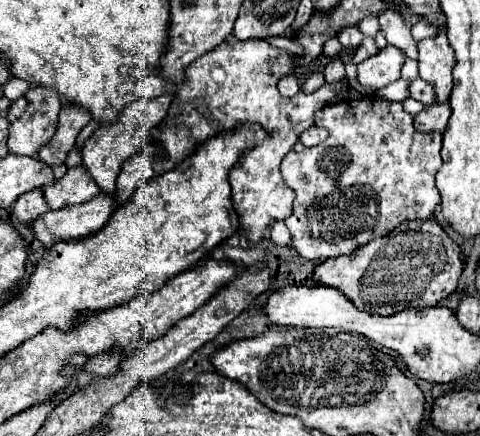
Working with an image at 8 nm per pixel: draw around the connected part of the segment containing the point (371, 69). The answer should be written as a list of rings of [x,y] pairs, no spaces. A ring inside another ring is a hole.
[[[387,45],[357,65],[357,81],[361,87],[377,91],[401,77],[403,61],[405,53],[393,45]]]

